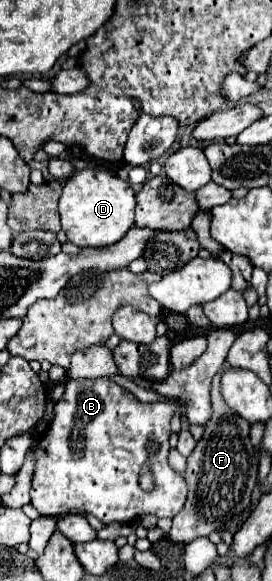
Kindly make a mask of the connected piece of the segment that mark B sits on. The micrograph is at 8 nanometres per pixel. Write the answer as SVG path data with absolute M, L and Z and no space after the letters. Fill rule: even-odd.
M111 378L95 380L69 380L63 398L55 404L53 420L47 434L37 442L35 448L35 474L31 486L31 504L43 516L65 516L71 510L83 510L83 514L93 514L101 522L133 522L143 514L153 514L157 518L173 518L187 500L185 478L171 470L167 464L169 454L169 422L173 416L173 404L169 402L141 402L121 384ZM147 442L159 442L159 452L155 456L147 454ZM143 464L153 468L155 490L145 492L139 488L137 476Z

